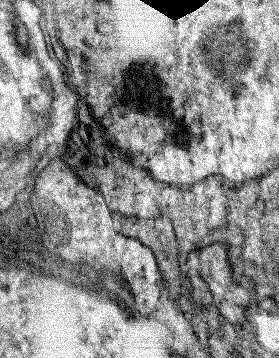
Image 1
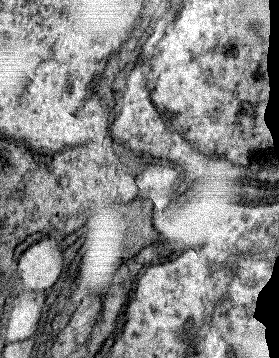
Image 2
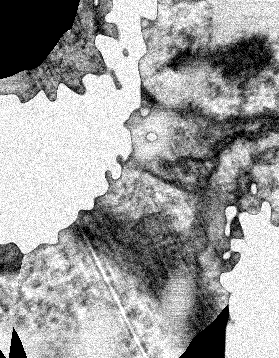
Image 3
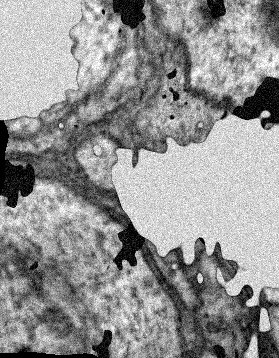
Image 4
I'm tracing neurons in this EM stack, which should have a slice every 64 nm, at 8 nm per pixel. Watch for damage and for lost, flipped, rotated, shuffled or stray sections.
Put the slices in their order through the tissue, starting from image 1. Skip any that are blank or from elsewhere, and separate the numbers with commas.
1, 3, 4, 2

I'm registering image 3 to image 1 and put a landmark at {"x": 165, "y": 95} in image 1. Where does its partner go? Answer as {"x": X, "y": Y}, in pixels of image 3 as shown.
{"x": 225, "y": 48}

